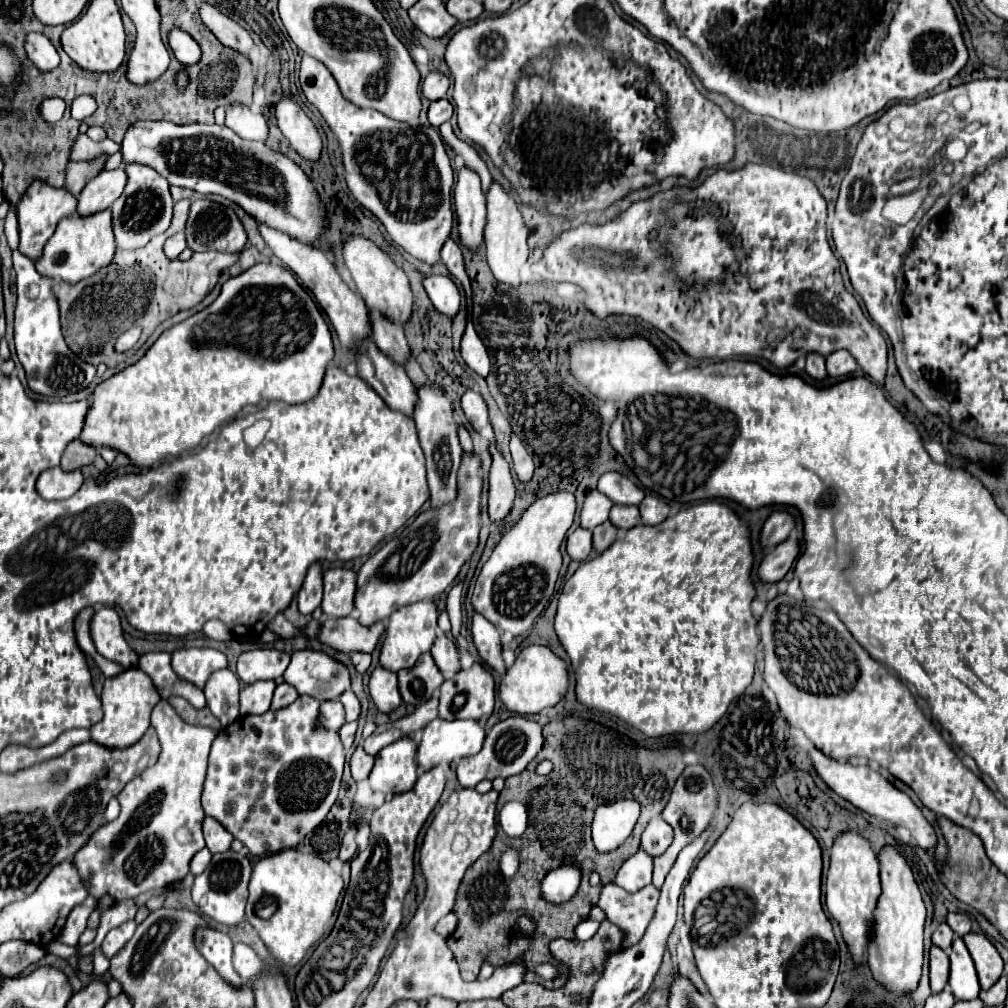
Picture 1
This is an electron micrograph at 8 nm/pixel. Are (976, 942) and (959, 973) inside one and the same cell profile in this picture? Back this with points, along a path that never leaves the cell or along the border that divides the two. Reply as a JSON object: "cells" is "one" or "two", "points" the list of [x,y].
{"cells":"two","points":[[962,937],[974,960],[981,990]]}

